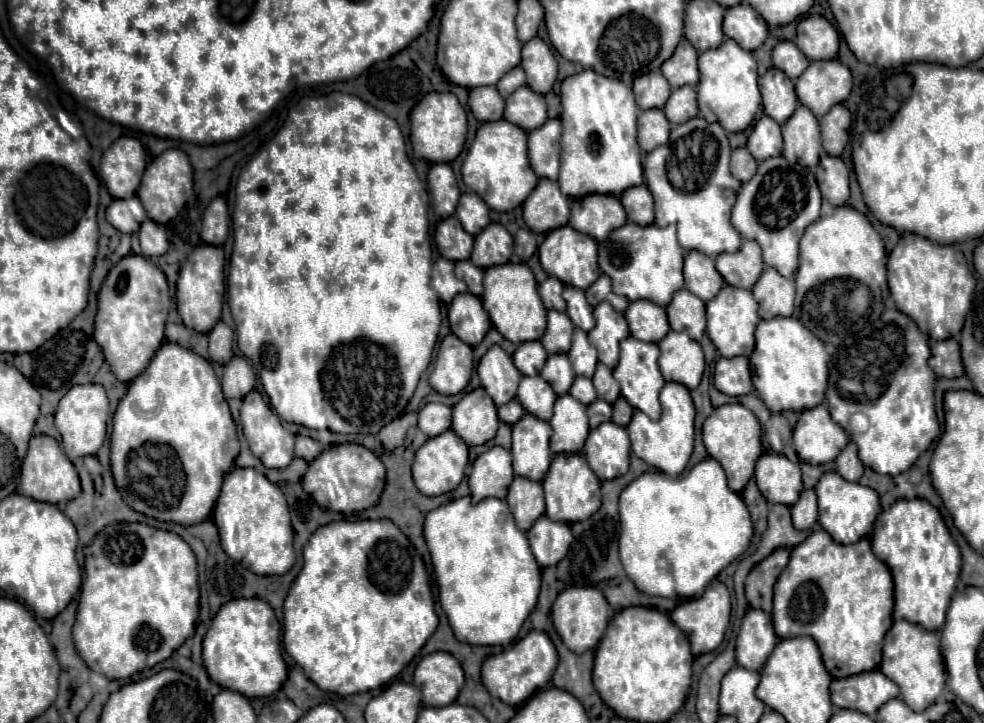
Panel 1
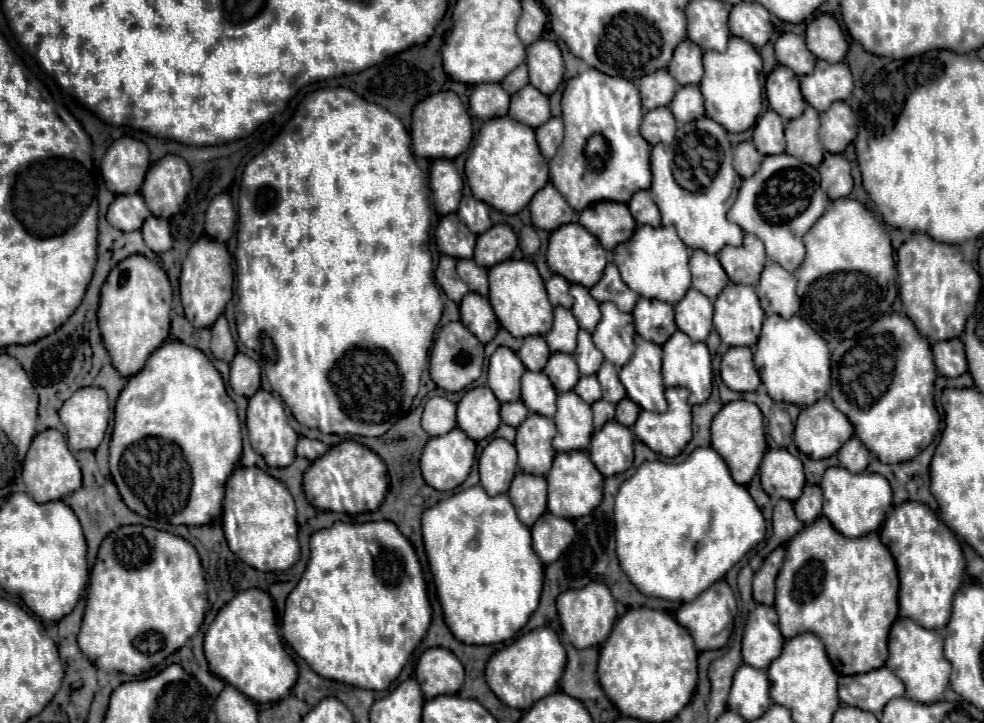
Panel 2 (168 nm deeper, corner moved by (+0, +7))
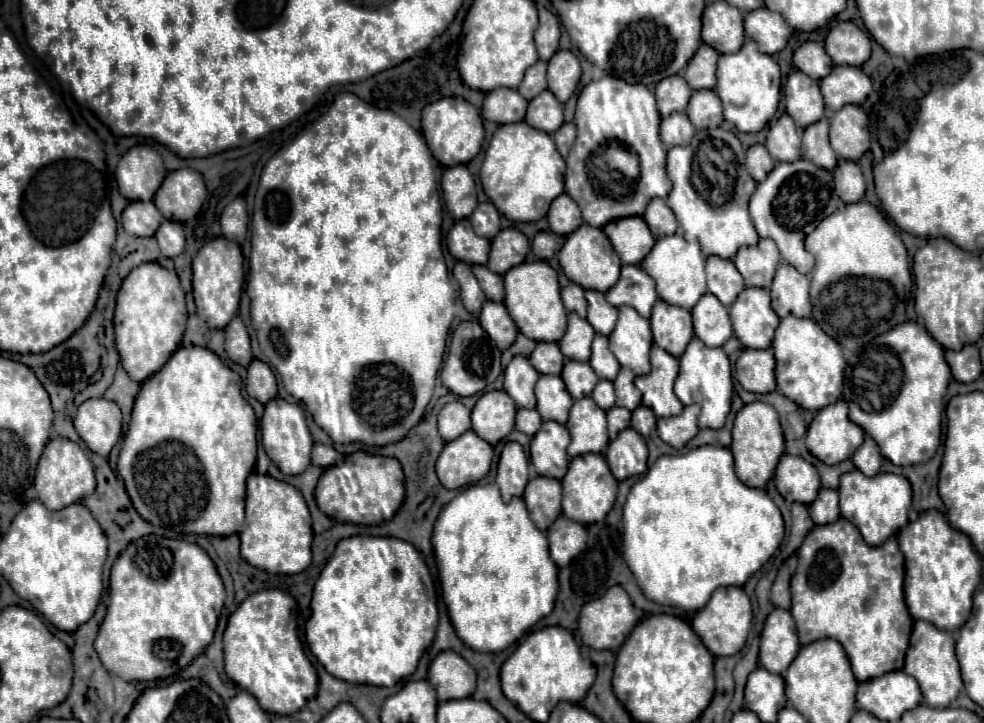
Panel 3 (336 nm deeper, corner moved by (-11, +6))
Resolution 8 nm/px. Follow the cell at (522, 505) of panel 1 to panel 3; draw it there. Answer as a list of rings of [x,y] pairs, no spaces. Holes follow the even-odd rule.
[[[535,476],[527,484],[523,500],[535,526],[541,532],[547,532],[553,520],[561,514],[561,482],[555,478]]]

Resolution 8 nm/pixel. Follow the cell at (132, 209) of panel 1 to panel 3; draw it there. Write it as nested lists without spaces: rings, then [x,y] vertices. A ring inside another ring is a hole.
[[[129,202],[123,210],[123,228],[127,234],[133,236],[153,236],[157,232],[157,226],[163,222],[161,212],[155,208],[153,202]]]

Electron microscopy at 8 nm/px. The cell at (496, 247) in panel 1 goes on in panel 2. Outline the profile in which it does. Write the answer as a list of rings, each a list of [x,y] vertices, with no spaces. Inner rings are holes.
[[[494,225],[486,233],[478,235],[474,261],[482,267],[494,267],[496,263],[508,261],[518,247],[518,237],[508,225]]]

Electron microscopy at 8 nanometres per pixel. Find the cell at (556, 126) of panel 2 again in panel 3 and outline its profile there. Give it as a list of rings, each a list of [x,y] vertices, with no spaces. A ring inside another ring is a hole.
[[[573,122],[563,124],[563,126],[561,126],[557,132],[553,132],[551,136],[553,136],[553,140],[555,140],[555,146],[557,146],[559,154],[565,156],[565,154],[569,152],[569,148],[571,148],[573,140],[575,140],[575,124],[573,124]]]

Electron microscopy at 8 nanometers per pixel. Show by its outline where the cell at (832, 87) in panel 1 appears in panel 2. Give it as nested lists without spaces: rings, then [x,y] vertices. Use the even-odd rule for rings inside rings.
[[[816,61],[814,73],[800,79],[800,89],[806,101],[820,113],[834,101],[846,101],[854,89],[854,79],[846,63]]]

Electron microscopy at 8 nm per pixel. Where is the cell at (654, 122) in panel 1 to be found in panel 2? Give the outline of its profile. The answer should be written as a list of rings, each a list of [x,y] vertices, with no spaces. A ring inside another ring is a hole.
[[[668,107],[652,109],[644,115],[642,137],[650,145],[670,143],[670,141],[674,141],[674,133],[676,133],[676,121],[674,121],[674,115],[670,113]]]

